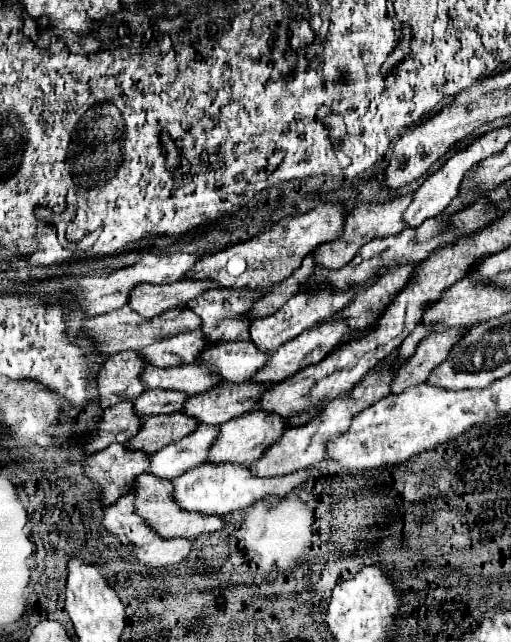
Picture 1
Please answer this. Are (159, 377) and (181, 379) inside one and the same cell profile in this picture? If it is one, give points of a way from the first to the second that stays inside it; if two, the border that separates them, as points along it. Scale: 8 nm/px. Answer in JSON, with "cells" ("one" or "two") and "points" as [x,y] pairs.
{"cells":"one","points":[[170,374]]}

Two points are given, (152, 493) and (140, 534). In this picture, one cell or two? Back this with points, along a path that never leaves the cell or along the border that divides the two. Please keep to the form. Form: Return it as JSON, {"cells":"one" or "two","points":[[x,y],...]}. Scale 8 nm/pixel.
{"cells":"two","points":[[131,490],[136,494],[135,512],[140,517],[143,517],[149,528],[158,532],[159,536],[167,537],[168,539],[181,536],[197,537]]}

